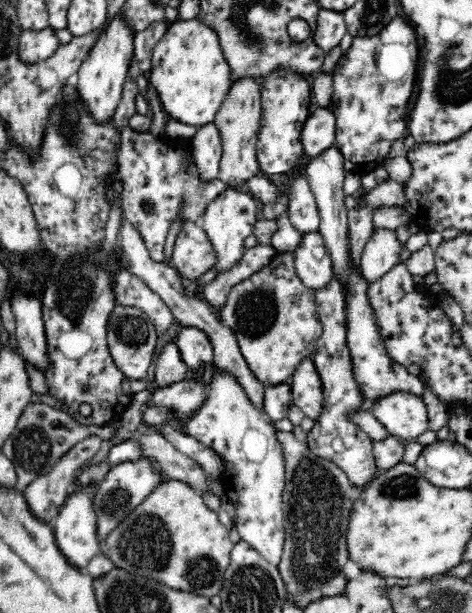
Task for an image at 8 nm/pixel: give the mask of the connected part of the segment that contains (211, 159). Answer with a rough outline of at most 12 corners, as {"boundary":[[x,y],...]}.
{"boundary":[[214,122],[197,127],[191,154],[203,180],[218,179],[221,134]]}

